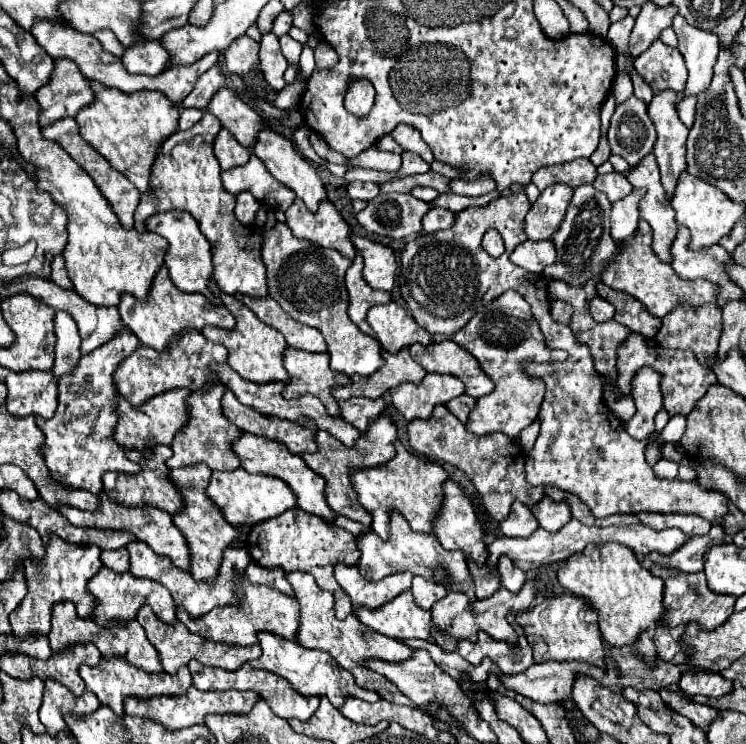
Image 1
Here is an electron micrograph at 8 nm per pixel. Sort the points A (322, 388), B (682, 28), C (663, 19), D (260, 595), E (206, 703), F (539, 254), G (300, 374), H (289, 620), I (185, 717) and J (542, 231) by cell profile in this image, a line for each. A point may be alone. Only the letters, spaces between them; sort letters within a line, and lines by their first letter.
A G
B
C
D H
E I
F
J

